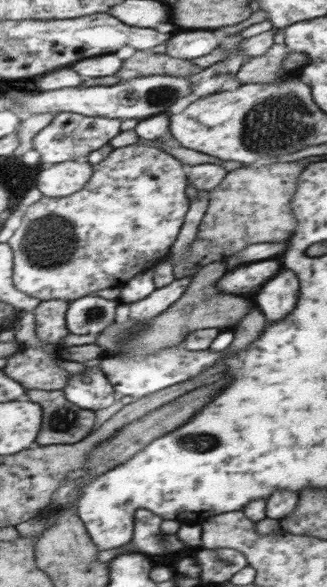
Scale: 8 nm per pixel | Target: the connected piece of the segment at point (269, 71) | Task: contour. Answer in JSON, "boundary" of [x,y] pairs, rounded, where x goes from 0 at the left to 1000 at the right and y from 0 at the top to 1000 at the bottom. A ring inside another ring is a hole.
{"boundary":[[[832,73],[804,94],[765,97],[746,106],[746,119],[722,121],[728,143],[856,143],[856,126],[875,123],[862,116],[862,102],[881,92],[881,78]]]}

